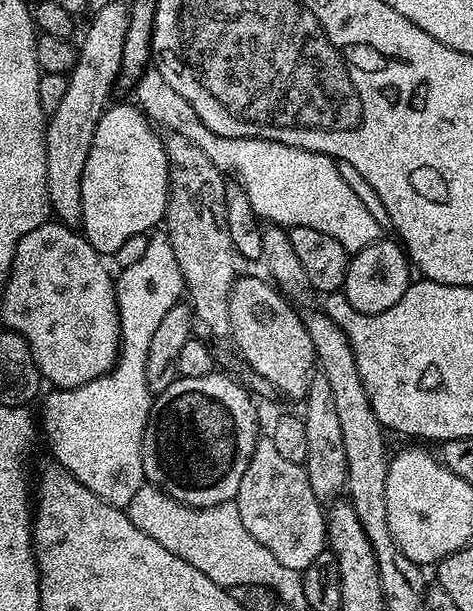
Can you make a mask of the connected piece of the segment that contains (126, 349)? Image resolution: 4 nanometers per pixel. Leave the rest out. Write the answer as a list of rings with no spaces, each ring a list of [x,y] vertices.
[[[168,234],[149,235],[147,249],[133,265],[120,269],[115,279],[117,312],[121,318],[121,347],[115,365],[103,377],[78,387],[50,390],[41,407],[39,427],[49,438],[49,451],[62,467],[95,497],[112,507],[128,508],[131,497],[146,482],[143,433],[147,429],[154,392],[147,385],[147,349],[163,317],[186,294],[183,273]]]

